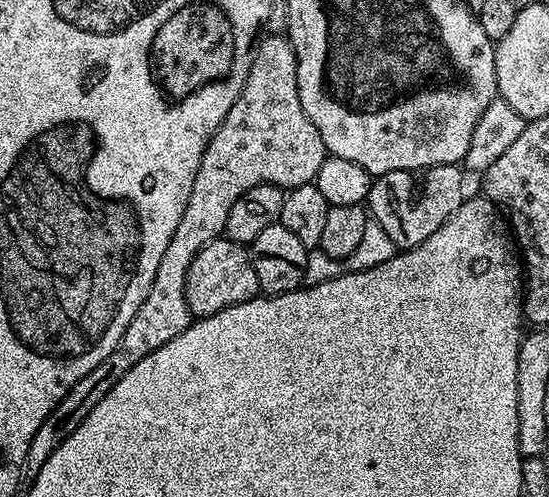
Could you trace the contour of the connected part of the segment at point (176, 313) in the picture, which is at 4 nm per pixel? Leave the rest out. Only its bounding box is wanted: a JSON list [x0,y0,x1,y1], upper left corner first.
[25,35,328,478]

